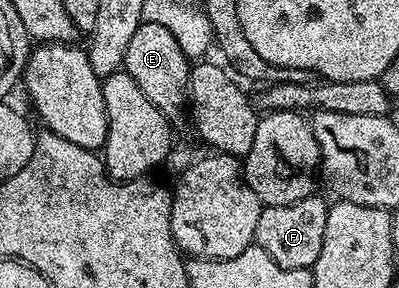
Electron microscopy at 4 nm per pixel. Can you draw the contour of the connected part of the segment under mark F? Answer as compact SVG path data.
M319 194L301 198L301 202L293 202L289 206L265 206L261 210L261 218L257 218L254 247L265 250L265 254L269 254L269 258L282 268L314 268L317 254L321 254L321 242L325 242L328 207L328 201L323 201Z

